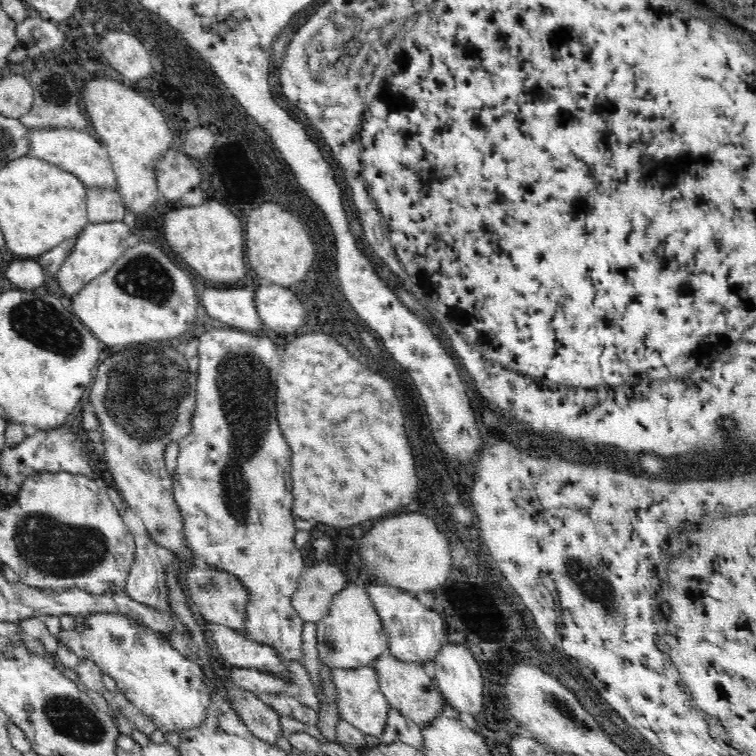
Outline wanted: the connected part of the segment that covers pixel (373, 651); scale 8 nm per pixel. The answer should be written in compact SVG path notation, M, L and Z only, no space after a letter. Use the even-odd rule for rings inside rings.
M350 585L334 595L328 614L315 622L319 657L333 669L357 669L372 665L389 650L389 638L365 586Z

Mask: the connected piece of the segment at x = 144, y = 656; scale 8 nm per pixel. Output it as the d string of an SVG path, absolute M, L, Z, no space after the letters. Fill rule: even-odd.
M93 614L84 621L84 631L60 629L55 637L58 642L68 647L83 658L92 658L100 666L102 674L111 676L117 684L117 690L125 694L126 698L134 704L140 712L146 714L162 733L178 733L185 729L194 729L201 726L205 717L206 707L211 697L203 685L203 668L189 657L184 656L180 650L172 647L166 635L160 631L140 625L136 621L121 614Z

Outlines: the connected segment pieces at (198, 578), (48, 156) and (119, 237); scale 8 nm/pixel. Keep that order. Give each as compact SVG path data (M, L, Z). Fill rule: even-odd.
M200 561L194 564L190 570L184 572L186 574L186 585L190 593L190 600L199 608L203 618L207 623L217 624L232 629L235 633L242 634L248 637L248 613L246 610L250 605L250 590L249 587L236 575L229 571L223 570L222 567L214 565L202 564Z
M25 126L28 156L42 159L44 162L62 167L62 170L74 173L86 188L108 184L116 188L116 178L106 145L91 128L78 129L67 126Z
M124 221L88 223L78 234L78 240L71 250L70 256L59 266L52 282L60 282L66 296L72 298L84 285L104 274L128 248L126 238L130 228Z

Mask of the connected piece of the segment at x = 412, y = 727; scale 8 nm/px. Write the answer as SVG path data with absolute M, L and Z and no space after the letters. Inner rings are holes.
M390 708L388 725L381 738L381 742L389 743L399 740L422 751L424 749L423 730L424 728L412 723L395 708Z

